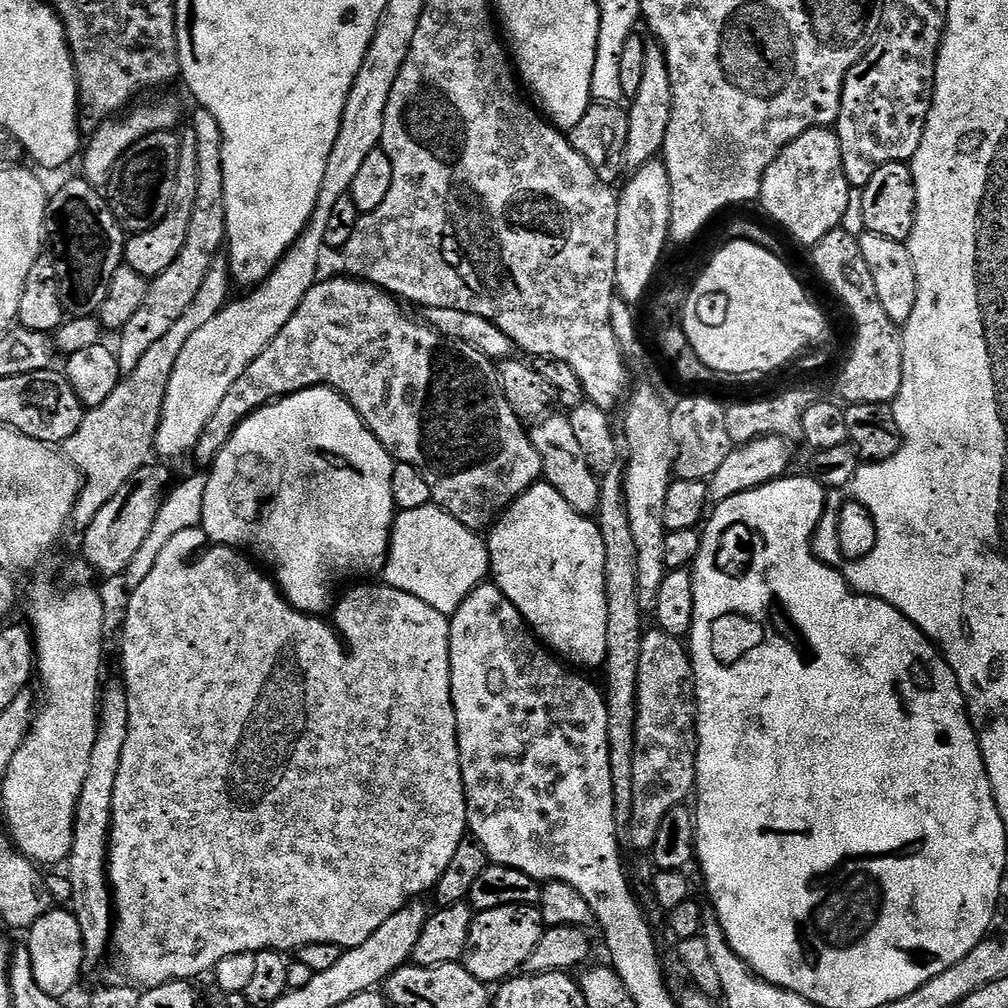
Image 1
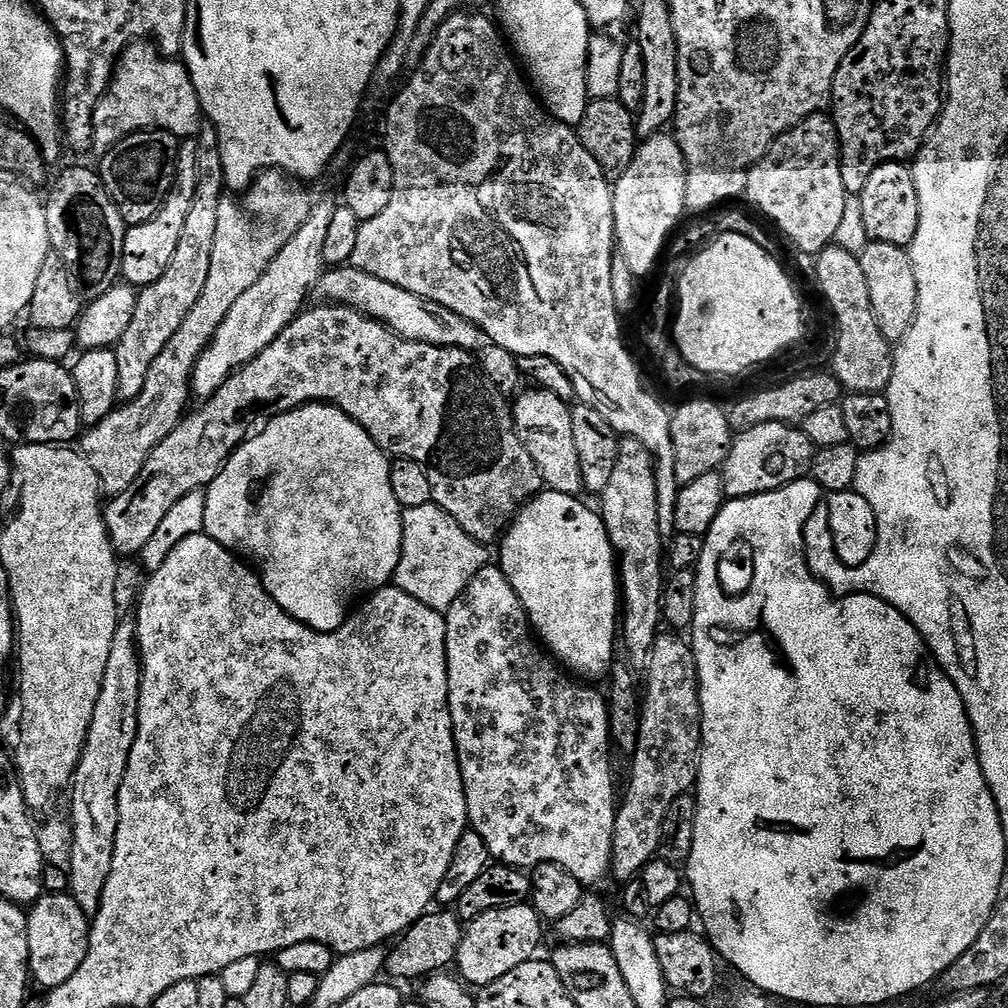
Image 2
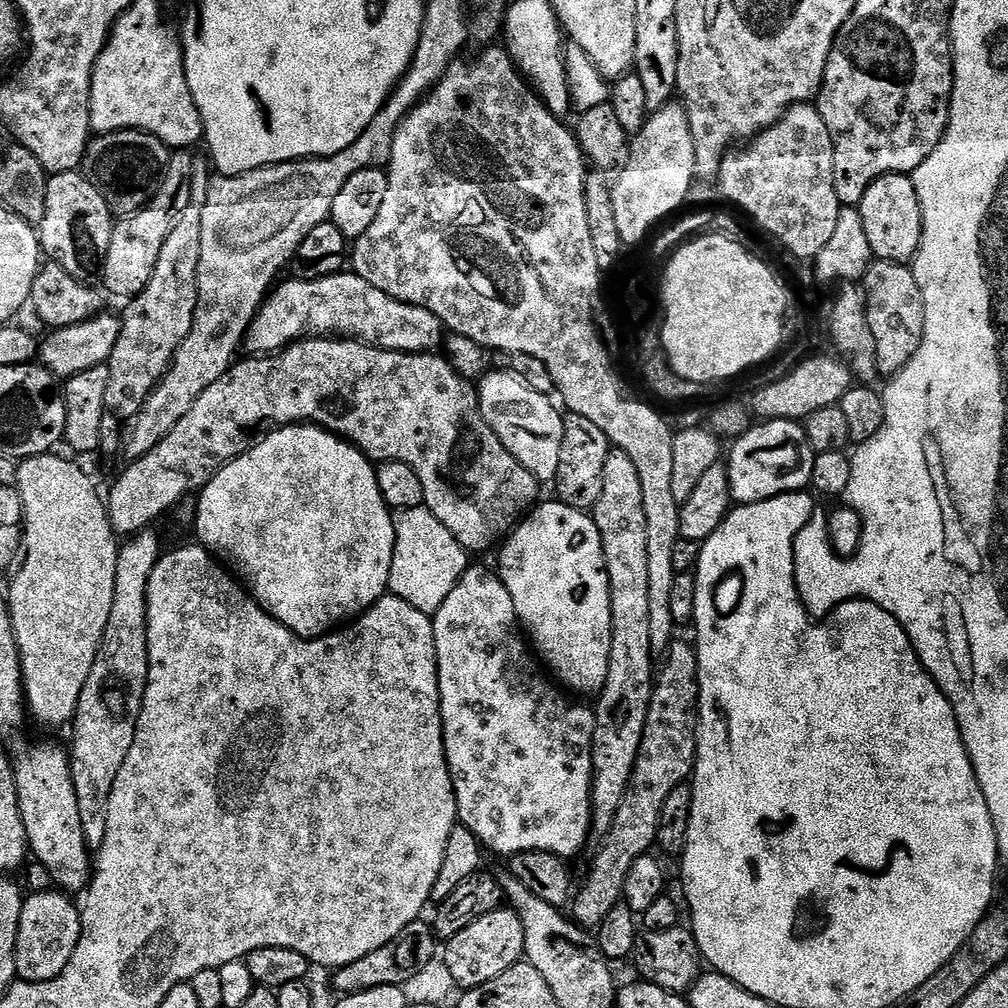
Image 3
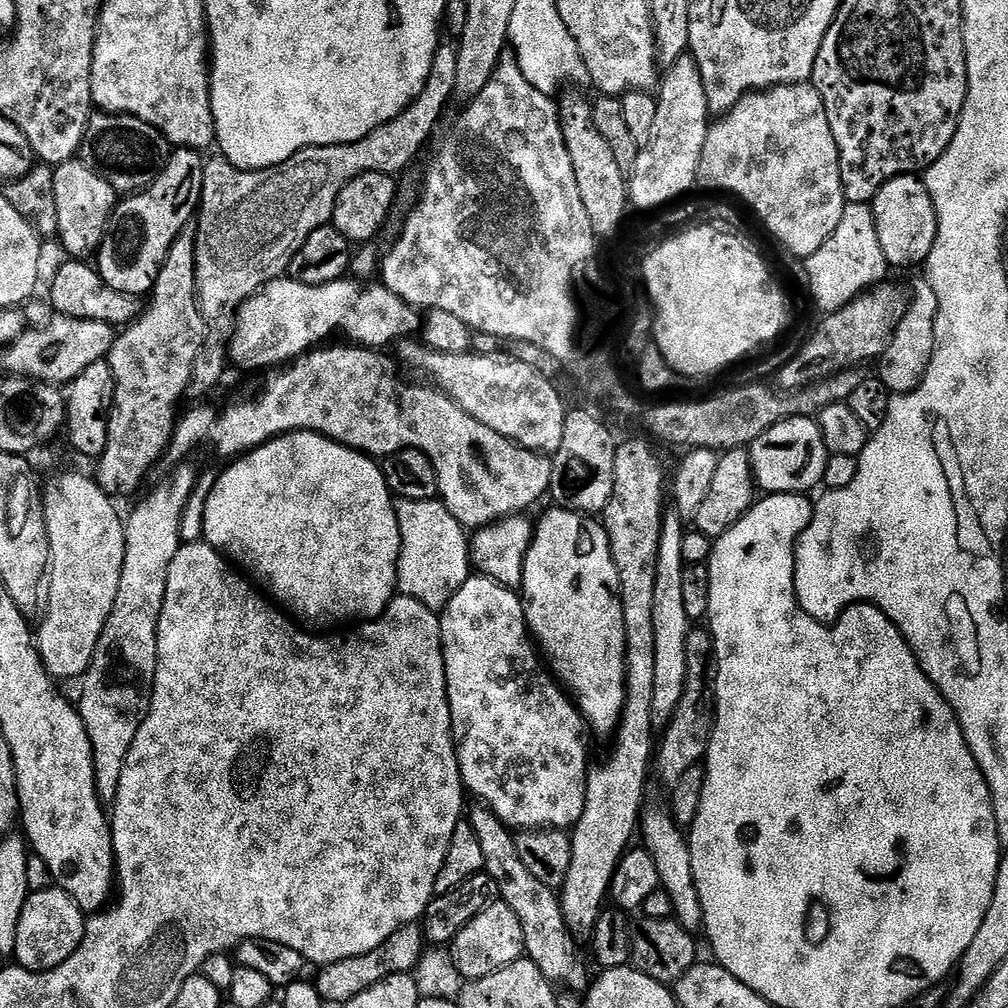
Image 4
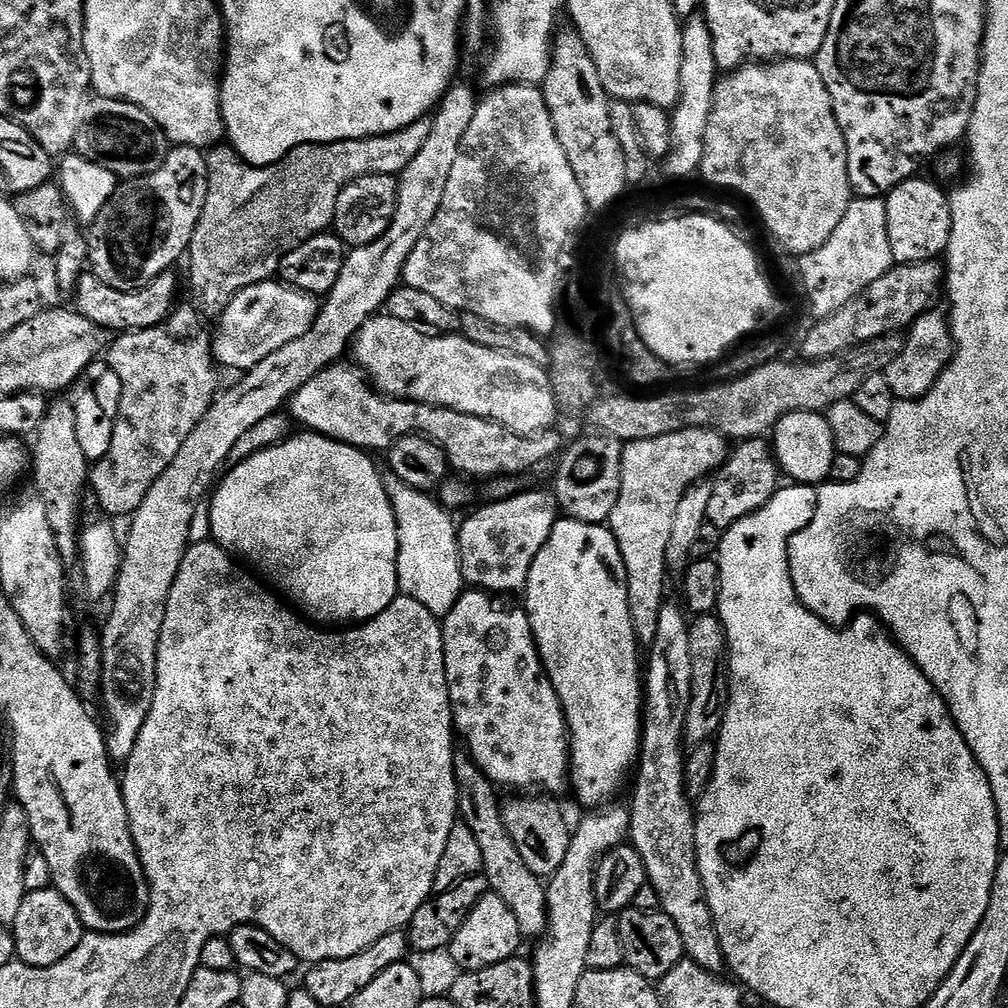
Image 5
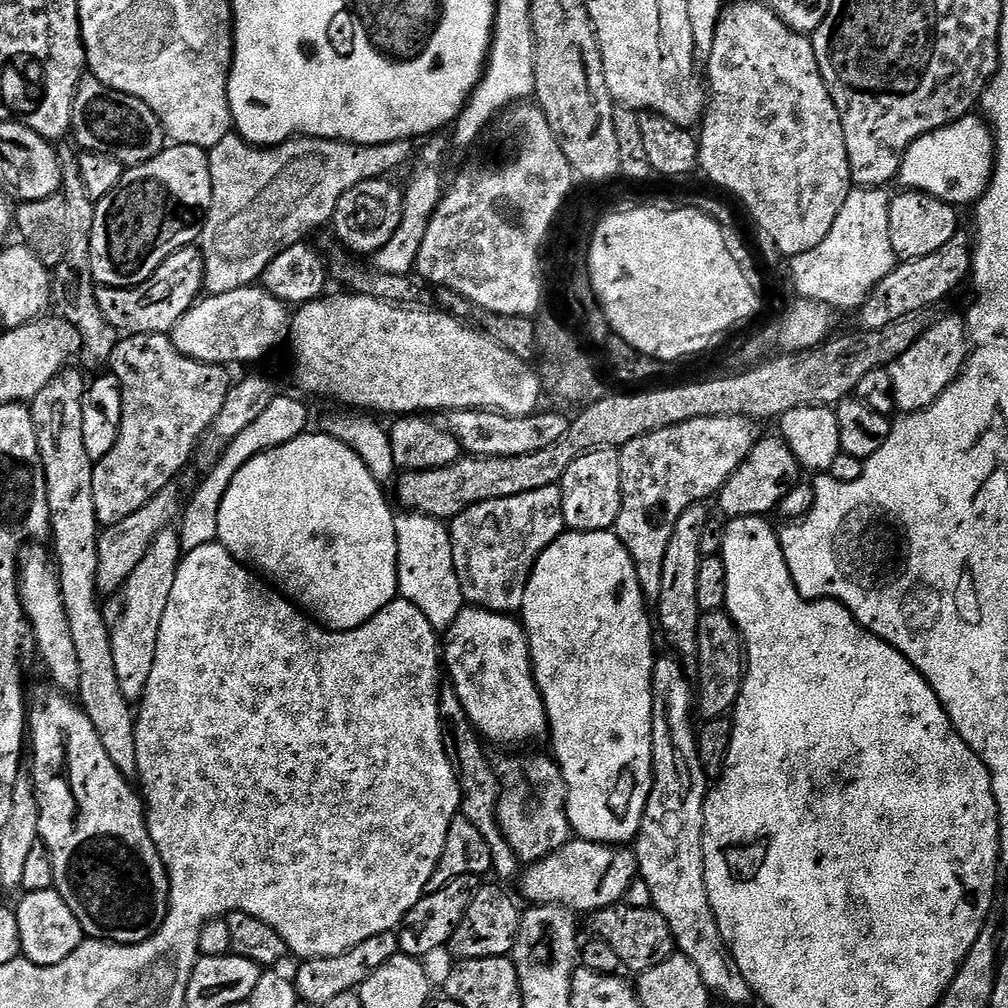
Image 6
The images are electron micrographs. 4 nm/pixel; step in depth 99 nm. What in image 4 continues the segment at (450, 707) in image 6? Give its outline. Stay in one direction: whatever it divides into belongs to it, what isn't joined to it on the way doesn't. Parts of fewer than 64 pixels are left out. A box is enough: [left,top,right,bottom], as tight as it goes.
[466,806,590,989]

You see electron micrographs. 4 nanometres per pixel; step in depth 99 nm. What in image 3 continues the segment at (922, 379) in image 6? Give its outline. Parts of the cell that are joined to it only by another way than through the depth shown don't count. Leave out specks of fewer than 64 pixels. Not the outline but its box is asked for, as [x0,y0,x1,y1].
[866,259,926,378]

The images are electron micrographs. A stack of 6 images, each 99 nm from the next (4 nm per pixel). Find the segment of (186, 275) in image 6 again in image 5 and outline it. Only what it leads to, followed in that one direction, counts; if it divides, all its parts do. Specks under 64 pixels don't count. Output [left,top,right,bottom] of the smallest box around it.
[74,271,177,334]

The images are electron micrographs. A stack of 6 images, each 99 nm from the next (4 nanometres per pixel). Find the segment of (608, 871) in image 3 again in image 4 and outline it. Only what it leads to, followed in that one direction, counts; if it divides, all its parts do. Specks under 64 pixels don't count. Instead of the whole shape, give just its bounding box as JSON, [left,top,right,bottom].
[654,626,714,786]

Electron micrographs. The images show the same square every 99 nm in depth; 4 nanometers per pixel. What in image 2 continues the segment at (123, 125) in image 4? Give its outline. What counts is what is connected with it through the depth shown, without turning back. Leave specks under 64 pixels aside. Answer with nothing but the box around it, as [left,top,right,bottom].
[99,130,181,225]

